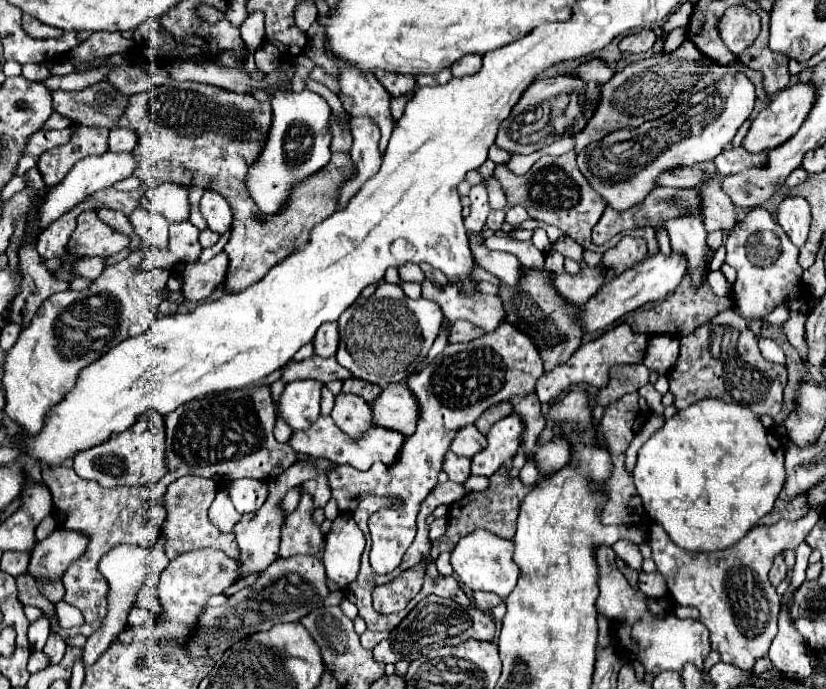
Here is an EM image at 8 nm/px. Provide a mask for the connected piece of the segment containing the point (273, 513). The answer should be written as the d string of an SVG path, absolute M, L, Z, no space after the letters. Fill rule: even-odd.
M284 473L274 479L270 483L270 495L266 499L266 503L258 509L258 511L252 511L252 513L246 513L242 515L242 519L234 525L234 535L236 535L236 541L238 541L238 549L240 549L240 557L238 557L238 579L244 579L252 573L260 573L264 571L270 563L274 563L278 559L278 547L280 547L280 527L284 523L284 515L282 515L282 509L278 507L278 503L282 501L284 497L284 491L286 485L284 485Z

